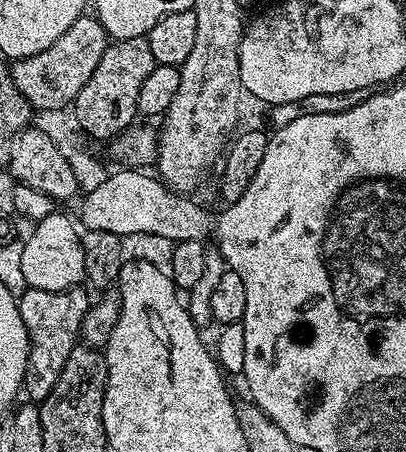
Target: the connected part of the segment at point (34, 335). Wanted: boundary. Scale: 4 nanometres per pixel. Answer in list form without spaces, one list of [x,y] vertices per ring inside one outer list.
[[[78,285],[65,291],[48,291],[28,286],[18,298],[19,313],[29,334],[29,360],[23,391],[38,405],[49,396],[51,389],[55,389],[55,381],[59,381],[59,373],[63,373],[63,365],[67,365],[71,349],[79,345],[84,315],[91,304],[91,297],[83,288]]]

